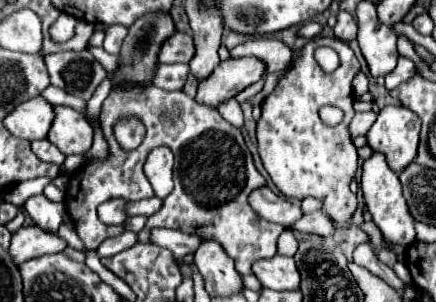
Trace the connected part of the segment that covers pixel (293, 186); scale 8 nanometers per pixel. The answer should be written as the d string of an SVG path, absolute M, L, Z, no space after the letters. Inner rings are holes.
M314 37L300 51L296 65L262 103L262 115L256 121L258 153L264 169L282 195L292 199L320 199L322 211L332 219L332 223L336 223L336 229L348 229L358 207L356 195L350 191L350 183L358 167L358 155L348 125L354 117L352 79L360 71L360 63L348 43L338 39ZM322 45L338 51L340 67L334 73L324 73L314 61L314 49ZM324 105L336 105L344 111L344 121L338 127L322 123L318 111Z

